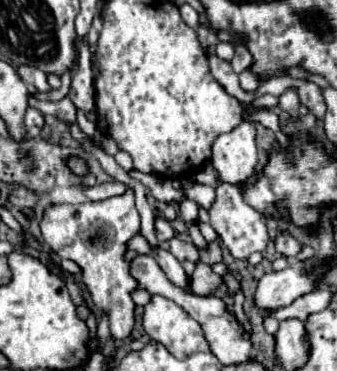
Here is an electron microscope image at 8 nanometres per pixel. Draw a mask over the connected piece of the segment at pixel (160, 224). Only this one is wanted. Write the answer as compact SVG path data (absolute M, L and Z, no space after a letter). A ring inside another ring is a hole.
M155 218L155 232L157 232L159 242L173 238L173 228L171 228L169 220L165 220L165 218Z

